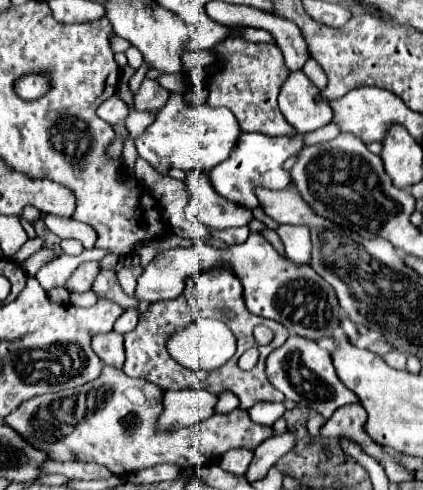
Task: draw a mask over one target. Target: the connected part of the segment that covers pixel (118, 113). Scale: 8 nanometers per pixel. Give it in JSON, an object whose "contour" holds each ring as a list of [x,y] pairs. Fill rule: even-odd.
{"contour":[[[115,94],[115,96],[111,96],[109,100],[105,100],[105,102],[97,108],[97,114],[99,114],[105,122],[109,122],[109,124],[119,124],[119,122],[123,122],[123,120],[127,118],[129,106]]]}

